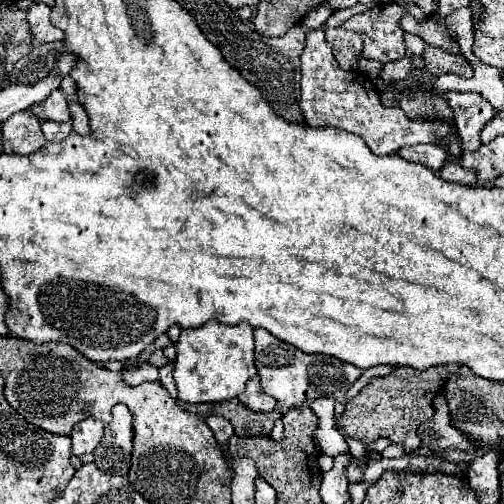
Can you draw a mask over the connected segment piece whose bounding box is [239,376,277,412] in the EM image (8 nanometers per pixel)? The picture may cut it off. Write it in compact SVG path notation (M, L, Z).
M253 376L249 382L247 382L247 388L245 392L239 396L239 402L243 402L243 406L247 406L249 410L255 410L255 412L271 412L275 410L277 406L277 400L267 396L261 386L259 386L259 378Z

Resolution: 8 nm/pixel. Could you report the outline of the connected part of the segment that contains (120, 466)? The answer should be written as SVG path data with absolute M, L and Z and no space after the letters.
M115 404L111 424L105 426L105 434L95 448L95 464L109 474L127 474L133 446L133 430L131 430L131 412L123 404Z

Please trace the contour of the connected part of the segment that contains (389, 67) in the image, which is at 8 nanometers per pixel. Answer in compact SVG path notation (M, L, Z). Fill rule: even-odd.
M405 56L401 60L385 64L381 74L379 74L379 78L383 78L383 80L405 80L409 76L409 72L411 72L411 62Z

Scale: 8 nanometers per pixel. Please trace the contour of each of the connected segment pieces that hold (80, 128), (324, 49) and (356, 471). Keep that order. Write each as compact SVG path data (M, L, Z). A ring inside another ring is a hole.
M71 102L69 110L73 116L73 130L77 130L79 134L89 134L91 128L89 128L89 116L87 116L85 108L77 106L77 102Z
M315 30L307 34L305 48L301 54L301 112L305 118L305 124L313 128L325 128L333 126L339 130L347 130L351 134L361 136L371 152L385 156L393 154L403 146L413 146L421 142L435 144L439 138L449 140L451 154L455 158L461 158L461 140L451 134L451 126L443 122L425 122L425 120L409 120L405 112L399 106L383 106L379 100L379 94L369 78L365 78L361 72L345 72L339 68L331 46L325 42L323 30Z
M351 456L351 462L349 462L349 466L347 466L347 480L349 480L351 484L361 480L361 476L363 476L363 472L365 472L365 468L367 468L367 462L369 462L369 456L363 458L363 464L357 464L357 460Z

